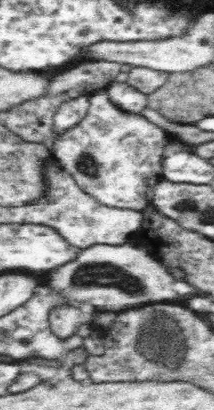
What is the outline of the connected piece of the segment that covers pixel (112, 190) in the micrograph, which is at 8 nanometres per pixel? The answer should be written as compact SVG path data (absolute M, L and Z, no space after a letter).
M107 88L89 96L89 112L75 127L54 135L53 156L75 179L84 193L111 208L141 211L151 206L152 190L159 178L159 154L163 154L163 129L139 114L127 114L111 104Z

